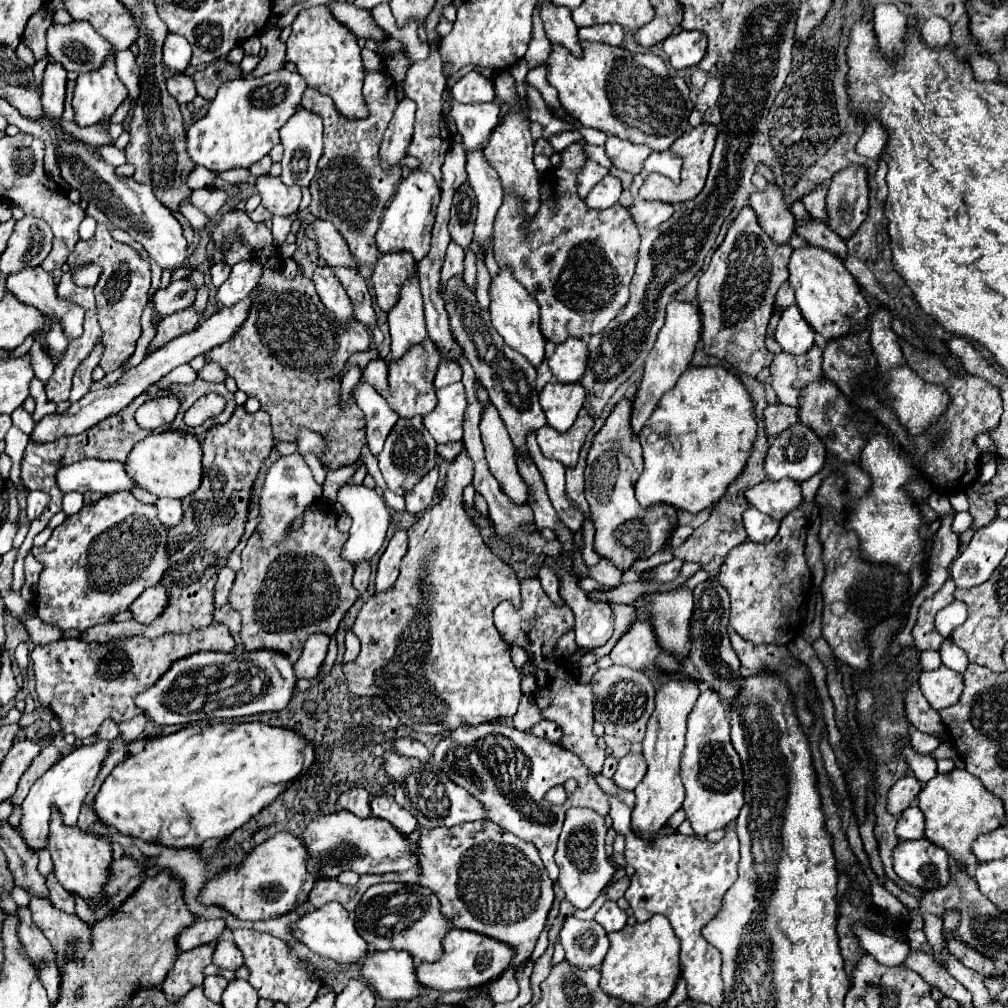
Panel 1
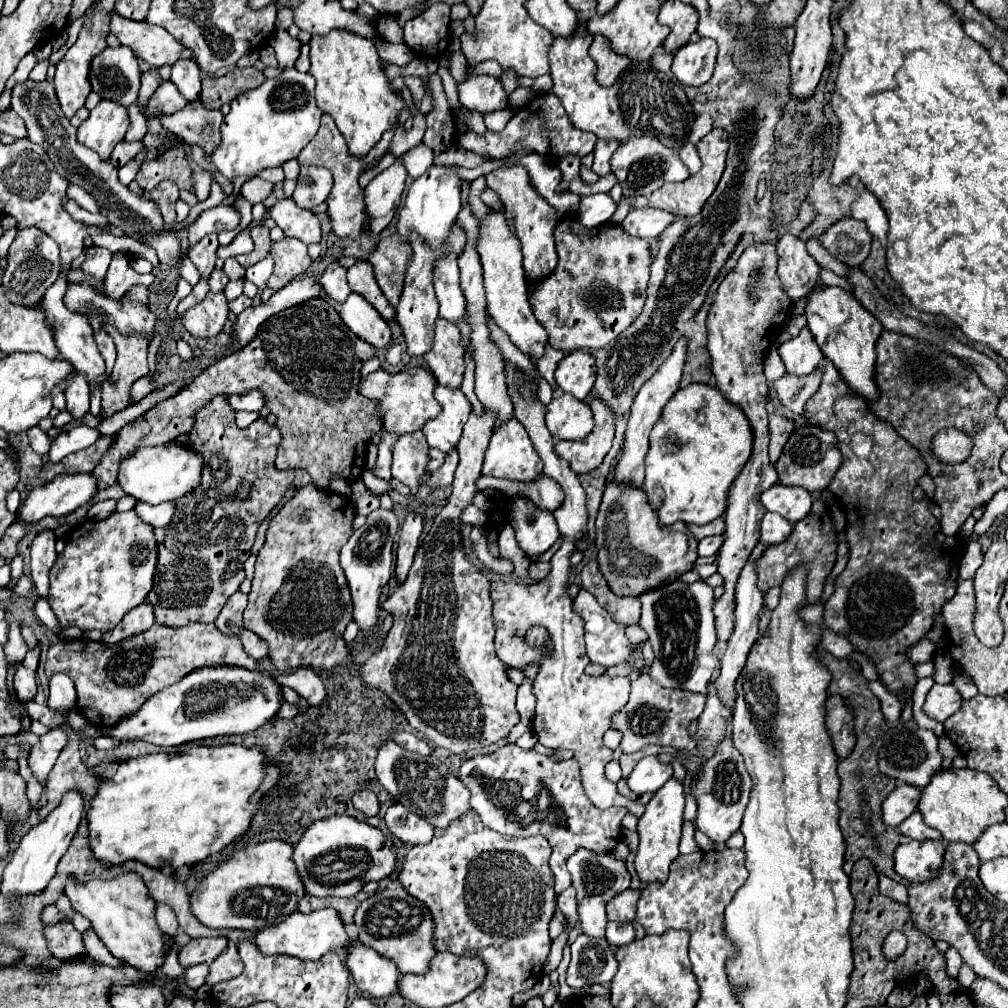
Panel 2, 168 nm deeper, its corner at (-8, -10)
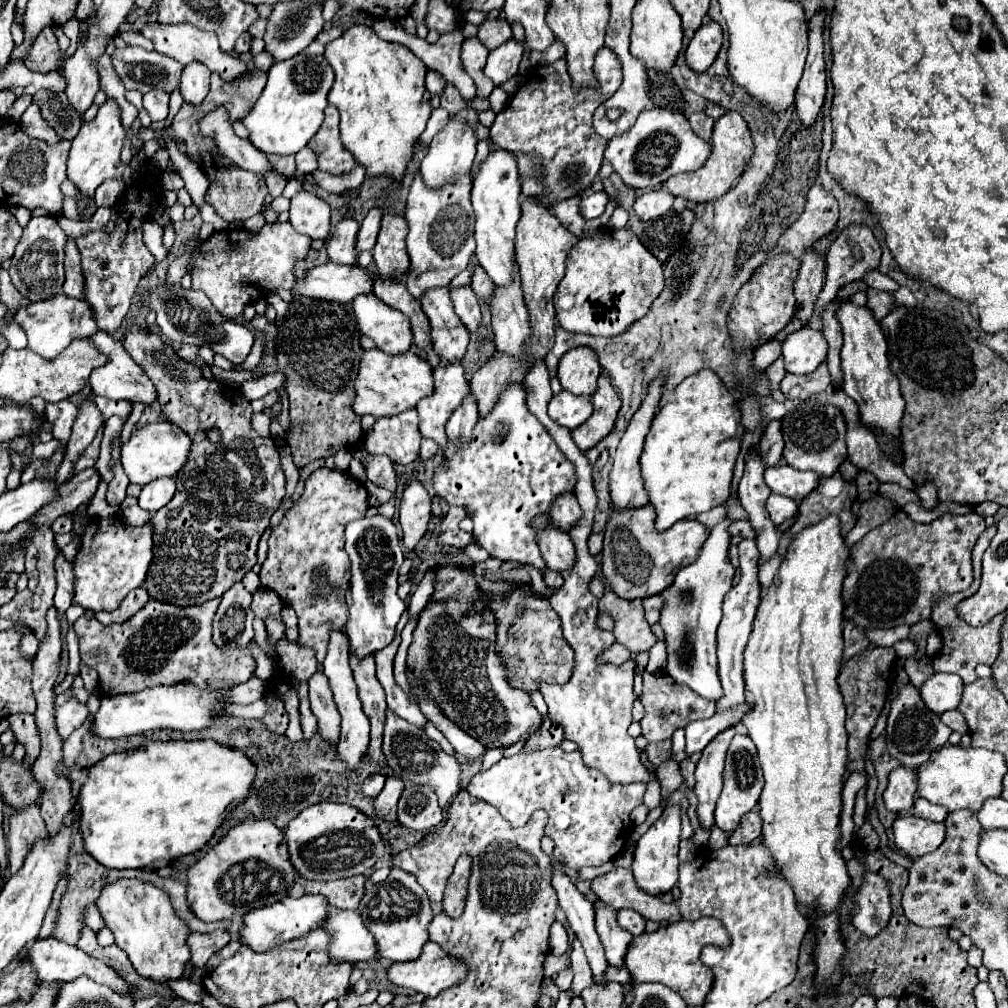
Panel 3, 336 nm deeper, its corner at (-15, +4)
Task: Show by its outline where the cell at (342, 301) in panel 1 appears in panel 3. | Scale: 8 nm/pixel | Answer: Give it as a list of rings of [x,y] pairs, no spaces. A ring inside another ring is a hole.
[[[343,218],[335,230],[331,240],[327,242],[329,260],[335,264],[355,264],[355,238],[359,232],[359,222],[353,218]]]

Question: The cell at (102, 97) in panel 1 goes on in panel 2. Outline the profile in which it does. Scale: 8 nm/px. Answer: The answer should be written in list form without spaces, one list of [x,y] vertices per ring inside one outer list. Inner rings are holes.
[[[100,100],[90,116],[80,124],[78,138],[92,150],[96,150],[104,160],[110,158],[114,146],[124,140],[130,128],[128,108],[114,100]]]

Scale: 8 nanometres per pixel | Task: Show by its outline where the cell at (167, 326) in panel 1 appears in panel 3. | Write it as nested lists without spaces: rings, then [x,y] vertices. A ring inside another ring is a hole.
[[[289,222],[265,224],[259,232],[245,228],[219,230],[201,244],[201,256],[191,266],[193,286],[203,290],[225,318],[237,318],[245,306],[255,304],[277,288],[291,290],[295,284],[293,264],[297,258],[305,258],[309,248],[311,238],[299,234]]]

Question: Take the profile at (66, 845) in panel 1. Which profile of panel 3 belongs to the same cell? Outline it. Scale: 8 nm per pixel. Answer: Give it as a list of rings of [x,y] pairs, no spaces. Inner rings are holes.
[[[119,880],[103,888],[97,908],[107,928],[115,934],[115,944],[127,952],[139,976],[161,984],[183,976],[185,966],[191,960],[189,946],[185,944],[189,928],[175,916],[175,910],[161,888],[143,880]]]

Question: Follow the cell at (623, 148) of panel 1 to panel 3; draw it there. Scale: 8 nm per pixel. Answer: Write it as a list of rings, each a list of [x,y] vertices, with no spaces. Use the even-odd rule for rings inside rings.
[[[653,106],[637,116],[633,128],[609,140],[605,148],[605,160],[629,188],[659,188],[673,174],[701,168],[711,156],[711,150],[713,144],[699,138],[683,114],[671,108]]]

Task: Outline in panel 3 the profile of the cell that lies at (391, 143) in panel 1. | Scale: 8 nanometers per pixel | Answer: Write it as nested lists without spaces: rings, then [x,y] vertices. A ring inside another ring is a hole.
[[[373,208],[361,228],[359,228],[359,234],[357,234],[357,242],[355,242],[355,250],[357,252],[363,252],[363,250],[373,250],[375,246],[375,240],[377,240],[377,232],[379,232],[379,222],[381,222],[381,216],[383,212],[379,208]]]

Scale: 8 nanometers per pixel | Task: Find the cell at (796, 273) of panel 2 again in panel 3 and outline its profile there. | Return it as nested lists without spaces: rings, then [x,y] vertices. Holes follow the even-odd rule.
[[[811,250],[811,254],[803,256],[803,262],[799,268],[801,270],[795,280],[795,298],[797,298],[795,316],[805,326],[809,326],[815,314],[817,296],[825,286],[825,260]]]

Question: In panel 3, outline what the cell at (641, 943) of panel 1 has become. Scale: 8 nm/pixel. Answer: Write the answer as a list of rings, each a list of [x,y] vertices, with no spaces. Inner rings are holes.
[[[699,918],[695,922],[675,922],[665,924],[653,934],[635,936],[631,950],[627,950],[625,968],[631,972],[633,984],[641,982],[661,982],[681,994],[689,1006],[703,1006],[705,996],[713,986],[713,970],[701,962],[703,946],[729,946],[731,938],[725,926],[717,918]]]

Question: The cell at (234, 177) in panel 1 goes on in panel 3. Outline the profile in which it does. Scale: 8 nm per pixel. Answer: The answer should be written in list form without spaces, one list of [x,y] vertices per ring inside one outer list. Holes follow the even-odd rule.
[[[273,172],[273,176],[271,176],[271,174],[265,176],[265,182],[267,182],[267,188],[269,188],[269,194],[271,194],[273,198],[277,198],[277,196],[281,196],[281,192],[283,192],[283,188],[285,188],[287,178],[283,178],[281,174],[275,174],[275,172]]]

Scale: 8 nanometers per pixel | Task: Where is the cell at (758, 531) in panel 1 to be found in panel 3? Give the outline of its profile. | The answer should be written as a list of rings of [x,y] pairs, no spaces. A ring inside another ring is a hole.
[[[771,494],[769,500],[767,500],[767,512],[769,512],[769,518],[775,526],[783,524],[785,520],[797,516],[797,502],[791,500],[791,498],[785,498],[785,496],[779,496],[779,494]]]

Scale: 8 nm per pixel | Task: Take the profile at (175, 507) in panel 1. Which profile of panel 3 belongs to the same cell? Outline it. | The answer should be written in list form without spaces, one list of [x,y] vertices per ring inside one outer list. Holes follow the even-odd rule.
[[[157,478],[147,482],[139,494],[139,506],[151,514],[163,508],[175,494],[175,478]]]

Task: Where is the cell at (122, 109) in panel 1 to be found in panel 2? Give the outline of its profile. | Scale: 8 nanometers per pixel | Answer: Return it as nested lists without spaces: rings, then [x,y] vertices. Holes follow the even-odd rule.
[[[144,72],[141,76],[141,87],[139,90],[137,105],[144,114],[146,103],[159,86],[158,78],[150,72]]]

